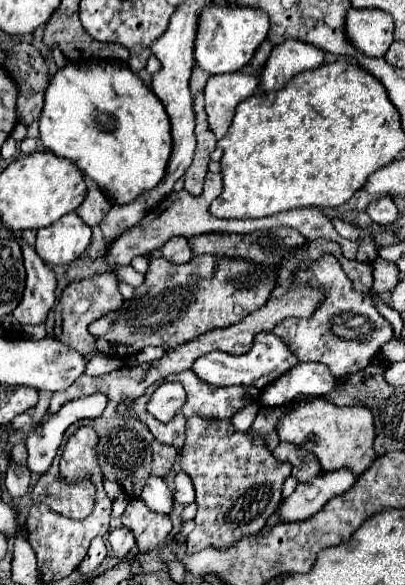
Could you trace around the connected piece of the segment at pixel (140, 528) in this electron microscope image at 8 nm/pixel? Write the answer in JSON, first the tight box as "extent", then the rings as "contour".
{"extent":[121,497,171,553],"contour":[[[141,497],[129,501],[125,513],[121,515],[121,521],[135,533],[141,553],[155,551],[157,547],[165,545],[165,539],[171,533],[171,519],[167,515],[151,511]]]}

